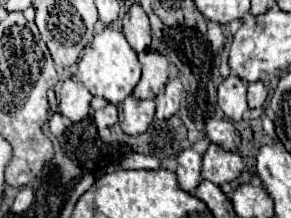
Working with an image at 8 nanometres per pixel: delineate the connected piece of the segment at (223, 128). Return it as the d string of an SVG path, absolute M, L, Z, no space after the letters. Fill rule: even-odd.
M209 119L207 121L207 137L211 143L223 147L225 151L239 151L241 135L235 125L227 119Z

